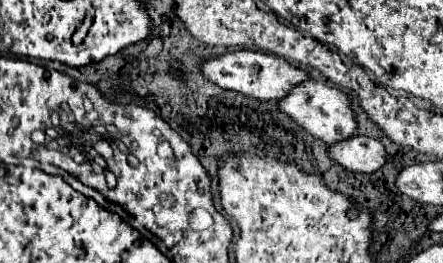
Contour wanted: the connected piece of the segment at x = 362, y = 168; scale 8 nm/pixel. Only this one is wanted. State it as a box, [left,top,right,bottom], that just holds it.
[328,135,384,173]

